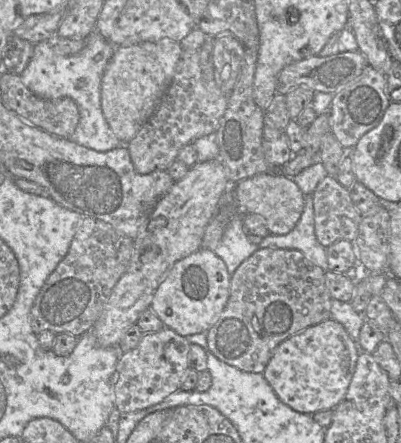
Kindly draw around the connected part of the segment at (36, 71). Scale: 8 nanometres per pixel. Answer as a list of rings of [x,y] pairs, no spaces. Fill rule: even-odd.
[[[97,29],[90,32],[84,40],[84,48],[80,52],[69,56],[62,55],[55,49],[54,38],[34,44],[33,55],[20,76],[24,85],[40,98],[54,100],[68,97],[73,99],[78,105],[80,119],[73,135],[69,139],[95,151],[106,152],[126,145],[112,132],[101,108],[101,79],[107,63],[113,56],[117,46],[104,38]]]

